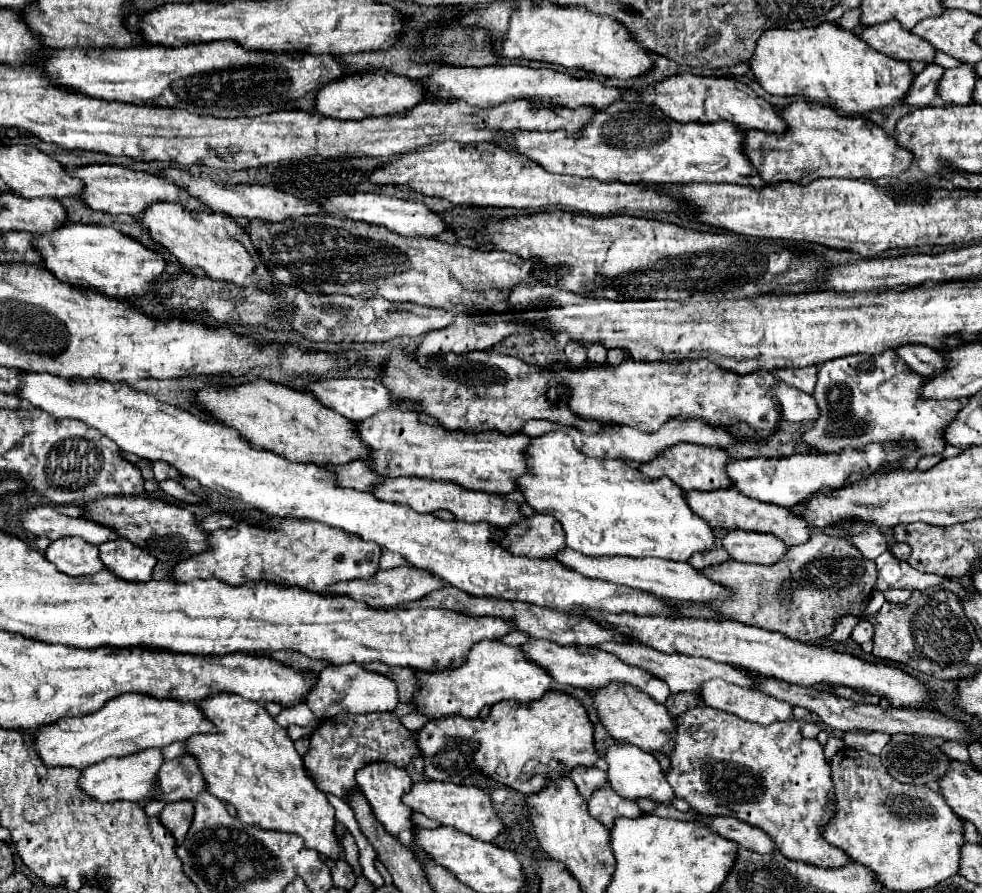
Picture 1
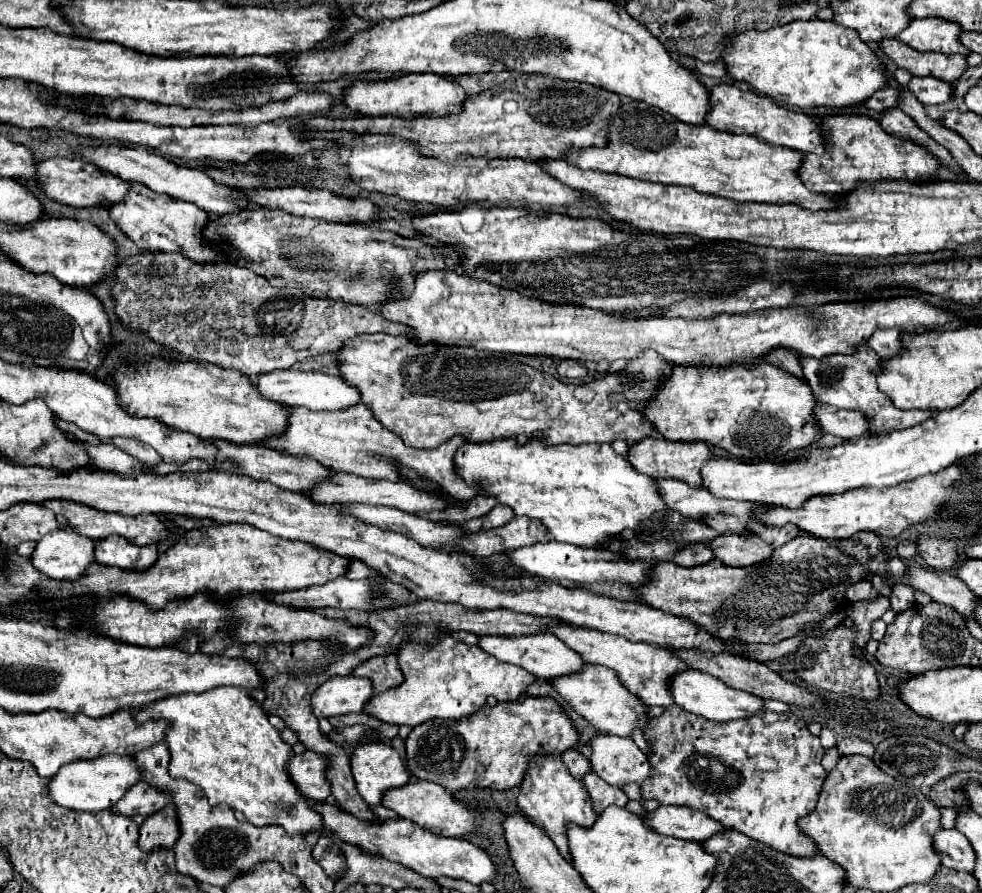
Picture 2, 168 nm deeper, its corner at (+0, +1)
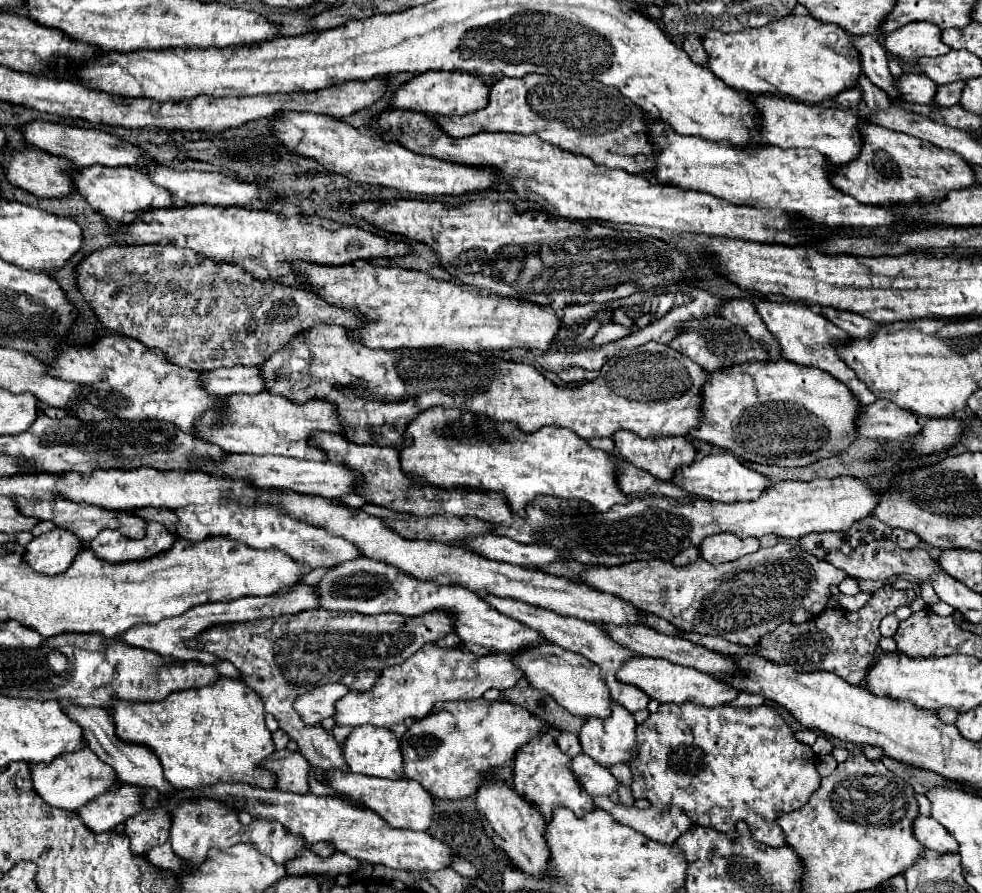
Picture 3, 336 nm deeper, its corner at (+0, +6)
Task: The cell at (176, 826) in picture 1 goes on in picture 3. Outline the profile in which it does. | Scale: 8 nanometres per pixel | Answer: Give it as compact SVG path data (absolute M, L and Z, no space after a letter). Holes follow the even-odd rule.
M160 805L156 809L146 809L126 819L124 835L130 839L134 855L144 855L150 847L168 841L170 825L172 825L170 811Z

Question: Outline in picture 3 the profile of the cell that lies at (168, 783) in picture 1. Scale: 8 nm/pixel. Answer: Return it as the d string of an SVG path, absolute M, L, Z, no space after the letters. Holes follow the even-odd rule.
M126 783L120 789L114 787L106 791L106 795L92 799L90 803L86 803L86 807L82 807L82 811L78 811L78 815L90 831L104 833L124 823L126 817L132 817L142 809L142 789Z

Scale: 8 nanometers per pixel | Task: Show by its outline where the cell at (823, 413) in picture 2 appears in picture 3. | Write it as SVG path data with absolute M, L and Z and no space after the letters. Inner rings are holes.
M876 399L876 403L862 407L860 415L858 433L878 441L906 441L918 435L928 421L926 417L904 411L886 399Z

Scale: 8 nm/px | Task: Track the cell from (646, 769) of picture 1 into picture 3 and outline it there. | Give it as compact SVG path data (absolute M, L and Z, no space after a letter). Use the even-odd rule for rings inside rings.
M612 703L612 713L606 719L598 719L598 717L588 717L586 723L582 725L582 731L578 733L580 743L582 743L582 751L592 757L594 761L598 761L604 767L610 767L614 763L628 763L630 759L636 757L636 721L632 717L630 711L626 711L626 707Z

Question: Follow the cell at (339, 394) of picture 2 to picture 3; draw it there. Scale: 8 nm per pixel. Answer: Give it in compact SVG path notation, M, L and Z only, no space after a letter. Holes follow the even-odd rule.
M220 367L200 373L202 387L214 397L226 397L232 393L258 393L264 391L264 381L254 367Z

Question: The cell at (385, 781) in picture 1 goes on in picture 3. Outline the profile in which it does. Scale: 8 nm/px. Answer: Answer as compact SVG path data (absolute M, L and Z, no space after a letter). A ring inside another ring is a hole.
M356 727L342 745L342 755L352 773L368 777L402 779L400 743L388 727Z

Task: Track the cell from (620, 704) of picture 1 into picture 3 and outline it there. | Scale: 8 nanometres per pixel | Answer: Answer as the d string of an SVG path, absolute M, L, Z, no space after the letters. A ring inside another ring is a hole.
M538 643L532 647L526 647L524 651L518 651L512 655L514 663L522 667L524 677L528 683L540 691L546 691L556 703L566 707L572 715L580 717L608 717L610 715L610 691L600 677L600 669L588 661L584 655L566 651L554 643Z

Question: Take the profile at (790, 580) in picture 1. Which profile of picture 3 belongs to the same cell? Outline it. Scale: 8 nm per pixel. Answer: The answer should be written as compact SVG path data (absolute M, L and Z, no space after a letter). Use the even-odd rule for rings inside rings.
M780 541L776 547L770 549L758 549L756 553L750 553L738 561L730 561L724 565L710 565L704 559L698 559L696 563L676 567L666 561L634 561L626 565L616 567L602 567L594 565L580 573L582 583L588 587L594 587L602 593L616 595L628 603L632 603L636 609L658 615L672 625L676 625L682 631L696 631L700 635L716 635L730 643L738 645L754 645L758 639L774 627L778 627L780 621L790 619L796 609L806 609L812 615L818 615L824 611L828 599L830 599L830 585L838 585L842 579L846 579L844 571L838 571L834 565L816 559L810 553L796 551L794 541Z

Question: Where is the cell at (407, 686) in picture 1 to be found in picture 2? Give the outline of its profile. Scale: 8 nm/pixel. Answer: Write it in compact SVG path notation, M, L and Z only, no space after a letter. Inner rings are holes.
M374 656L366 660L366 664L360 664L354 674L370 678L374 684L374 692L386 692L390 688L396 688L404 680L396 656Z

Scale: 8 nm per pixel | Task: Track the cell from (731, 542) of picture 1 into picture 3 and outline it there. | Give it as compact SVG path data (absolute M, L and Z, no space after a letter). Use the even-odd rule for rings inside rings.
M716 533L716 535L708 535L702 541L702 545L698 545L698 549L702 559L706 559L712 565L720 565L758 551L760 543L756 537L738 539L732 533Z

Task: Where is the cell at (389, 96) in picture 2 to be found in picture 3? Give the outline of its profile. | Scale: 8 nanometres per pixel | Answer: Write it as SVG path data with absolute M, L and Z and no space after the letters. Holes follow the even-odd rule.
M426 71L422 75L416 75L412 81L402 85L394 99L392 107L396 109L408 109L408 111L420 111L426 115L468 115L472 111L482 109L488 103L488 85L476 77L476 75L466 75L466 73L448 73L448 71Z

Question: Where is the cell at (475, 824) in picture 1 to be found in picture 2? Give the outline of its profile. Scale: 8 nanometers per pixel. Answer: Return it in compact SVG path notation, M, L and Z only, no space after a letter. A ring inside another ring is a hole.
M416 780L416 782L408 782L402 788L392 788L384 794L382 804L386 808L396 810L398 816L408 818L408 820L416 822L418 826L428 828L430 832L440 834L440 836L462 838L462 836L474 832L474 812L470 808L470 804L452 798L450 792L446 792L440 784L434 784L434 782Z

